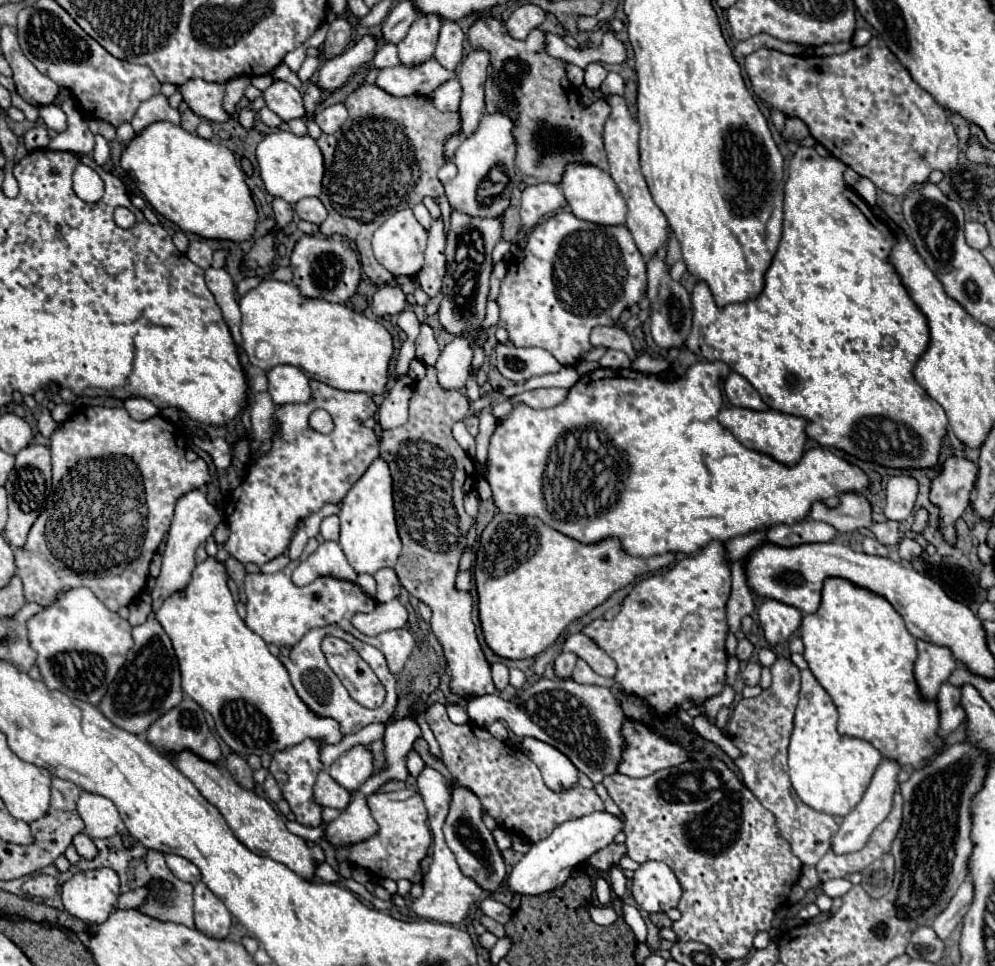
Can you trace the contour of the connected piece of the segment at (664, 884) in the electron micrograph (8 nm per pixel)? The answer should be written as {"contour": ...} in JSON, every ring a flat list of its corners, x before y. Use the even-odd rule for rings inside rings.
{"contour":[[647,861,635,871,631,893,641,909,647,913,657,913,677,905,681,897,681,885,665,863]]}

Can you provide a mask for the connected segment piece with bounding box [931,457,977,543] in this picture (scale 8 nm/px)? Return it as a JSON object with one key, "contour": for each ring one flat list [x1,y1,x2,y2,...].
{"contour":[[949,457,943,465,943,471,939,477,935,477,933,485,931,485,931,501,941,509,941,529,943,529,943,535,949,543,953,543,955,539,955,521,963,515,963,511,967,509,969,505,969,495,973,491,973,485,975,485,975,479,977,479,977,465,963,459,963,457]]}

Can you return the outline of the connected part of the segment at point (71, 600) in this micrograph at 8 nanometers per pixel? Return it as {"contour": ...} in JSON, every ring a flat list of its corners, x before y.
{"contour":[[87,587,61,593,53,607,45,607,41,613,37,613,27,621,27,629,29,629,31,647,39,653,37,667,49,689,61,687,61,679,57,679,51,663,57,653,69,653,69,651,97,653,101,655,101,659,105,659,105,663,113,663,113,677,115,677,121,665,125,663,127,651,133,647,129,621,109,611]]}

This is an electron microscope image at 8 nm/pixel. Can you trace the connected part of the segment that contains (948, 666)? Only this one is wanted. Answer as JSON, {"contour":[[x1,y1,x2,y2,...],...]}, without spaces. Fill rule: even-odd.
{"contour":[[917,641,917,653,915,681,919,685,919,693,925,701,935,701,939,687,949,679,957,661,947,647,937,647,925,641]]}

